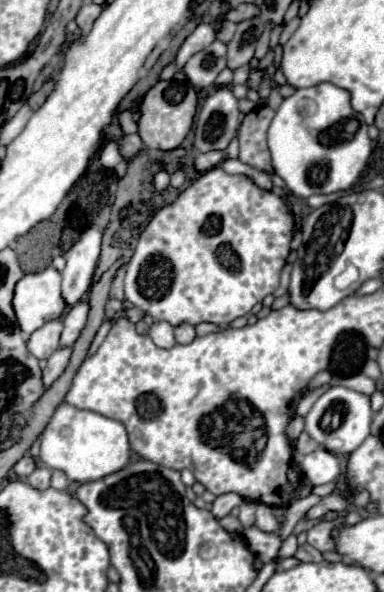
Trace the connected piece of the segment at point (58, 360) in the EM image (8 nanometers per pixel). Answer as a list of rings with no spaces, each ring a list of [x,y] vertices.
[[[56,350],[50,358],[48,358],[48,364],[46,368],[42,370],[42,386],[48,388],[66,368],[68,364],[68,358],[70,358],[70,350]]]

